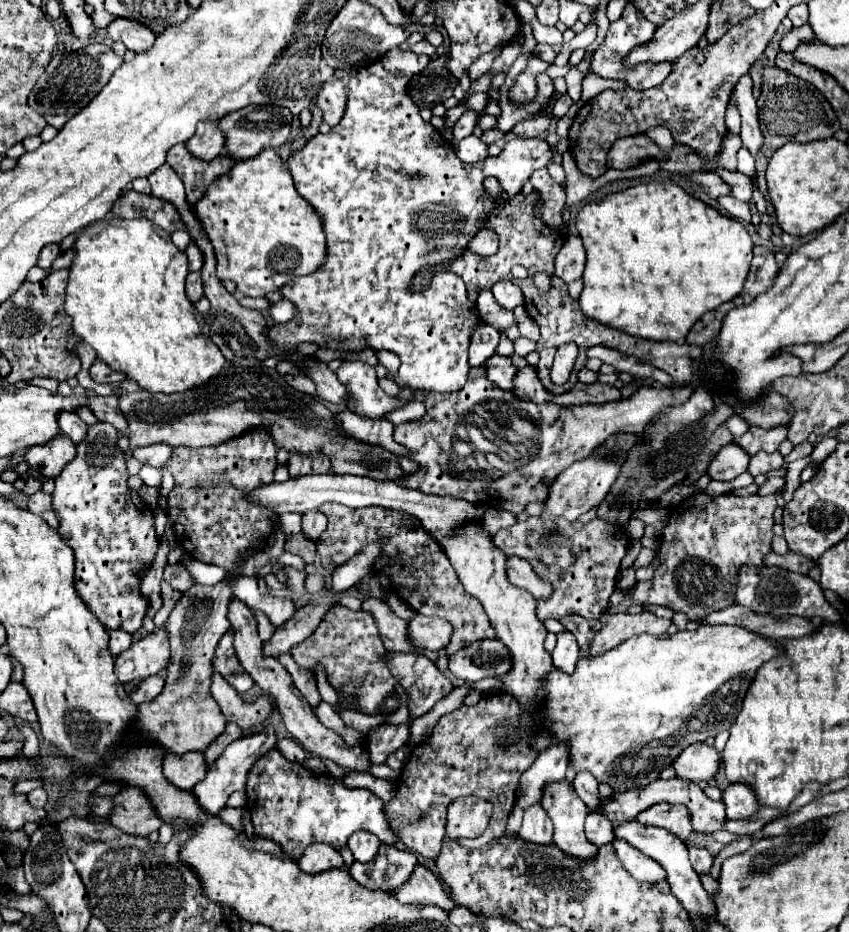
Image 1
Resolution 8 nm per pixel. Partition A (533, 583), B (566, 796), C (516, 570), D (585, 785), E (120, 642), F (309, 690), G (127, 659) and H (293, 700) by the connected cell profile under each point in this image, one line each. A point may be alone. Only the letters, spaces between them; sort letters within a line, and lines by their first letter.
A C
B
D
E
F
G
H

